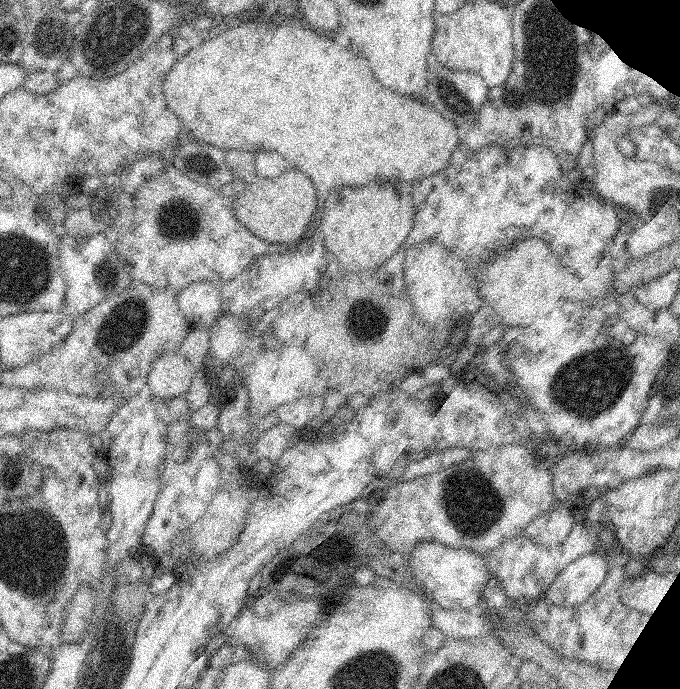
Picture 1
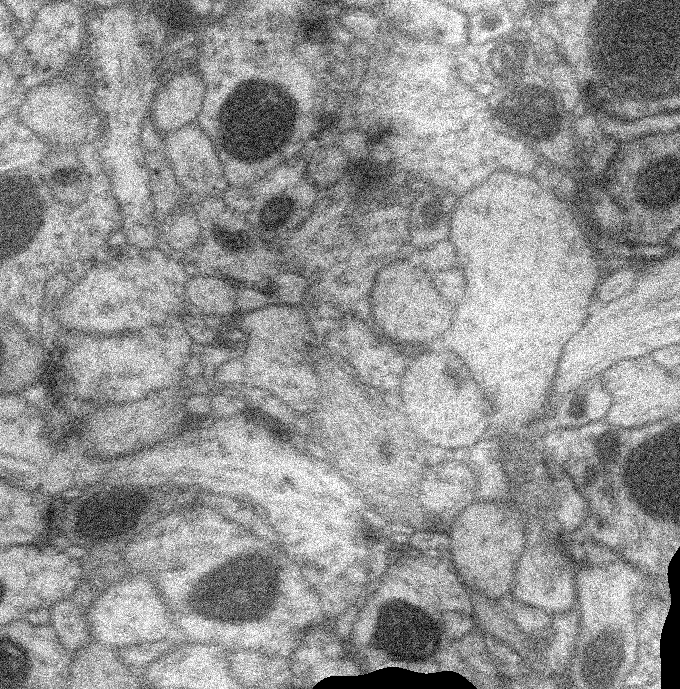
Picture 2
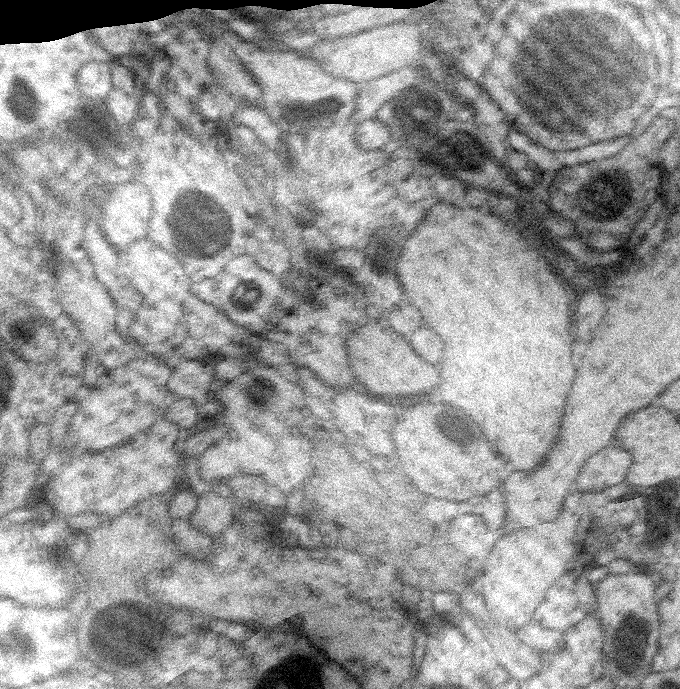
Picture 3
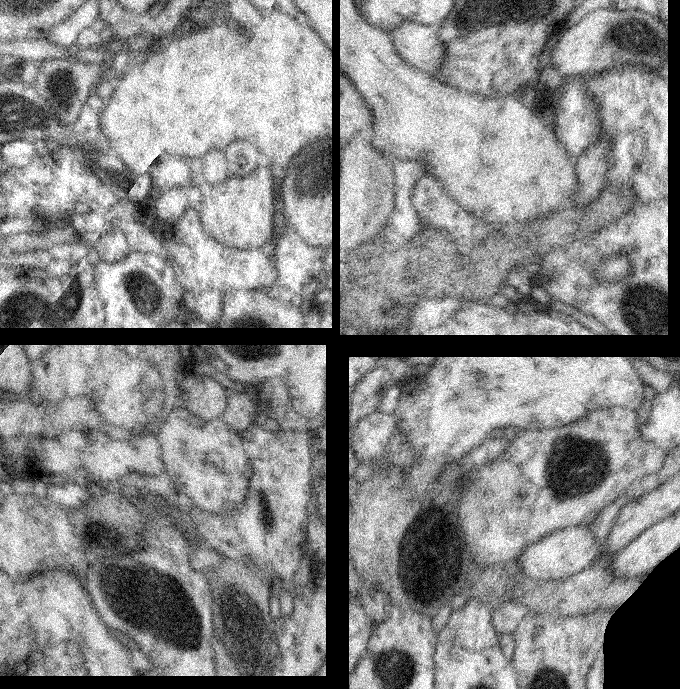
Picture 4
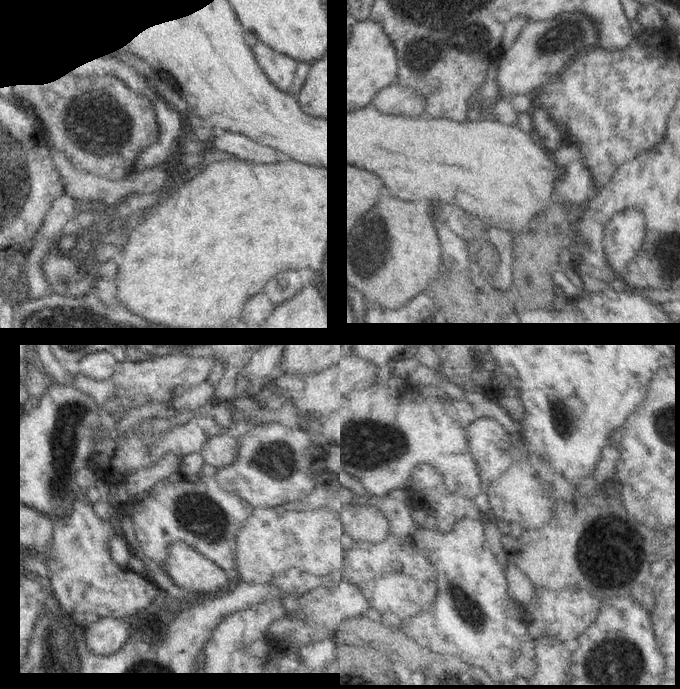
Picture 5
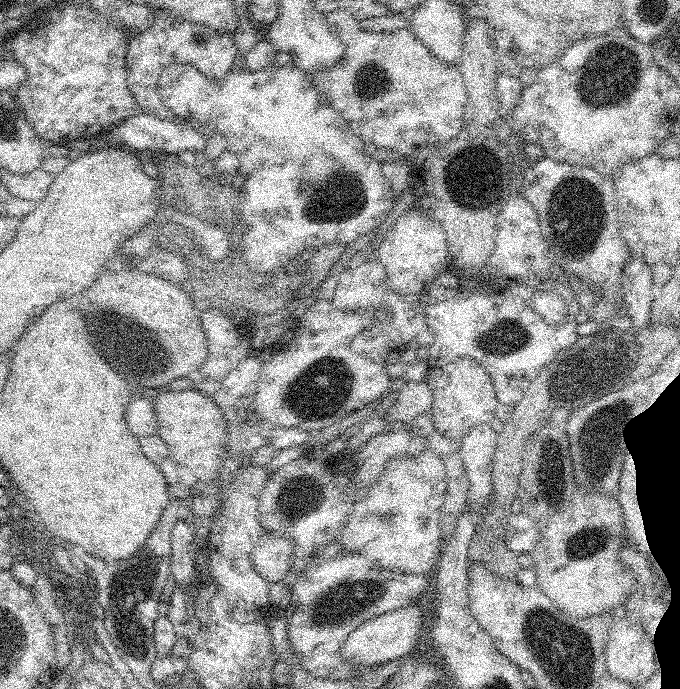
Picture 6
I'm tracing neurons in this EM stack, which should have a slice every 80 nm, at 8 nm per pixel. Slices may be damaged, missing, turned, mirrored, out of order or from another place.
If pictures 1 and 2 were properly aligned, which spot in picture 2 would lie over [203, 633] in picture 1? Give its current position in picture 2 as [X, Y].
[12, 476]

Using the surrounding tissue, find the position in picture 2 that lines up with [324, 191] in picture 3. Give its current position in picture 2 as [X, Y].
[410, 111]

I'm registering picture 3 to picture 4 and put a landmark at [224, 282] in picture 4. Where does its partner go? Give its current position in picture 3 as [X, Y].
[305, 359]

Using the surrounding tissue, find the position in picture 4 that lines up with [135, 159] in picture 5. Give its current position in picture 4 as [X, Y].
[160, 0]

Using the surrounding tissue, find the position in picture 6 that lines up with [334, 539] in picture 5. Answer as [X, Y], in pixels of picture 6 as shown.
[419, 467]

